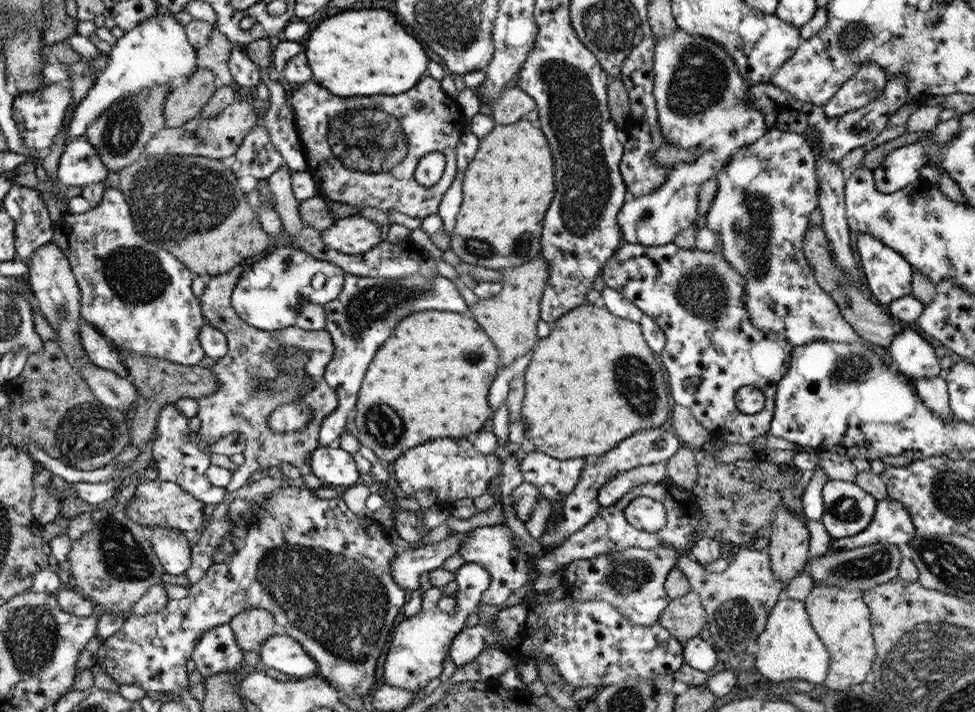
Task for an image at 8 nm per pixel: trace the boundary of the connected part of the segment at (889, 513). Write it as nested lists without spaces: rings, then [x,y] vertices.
[[[887,498],[877,502],[874,518],[868,527],[854,536],[831,538],[828,551],[847,551],[874,543],[907,546],[916,536],[908,509],[902,503]]]

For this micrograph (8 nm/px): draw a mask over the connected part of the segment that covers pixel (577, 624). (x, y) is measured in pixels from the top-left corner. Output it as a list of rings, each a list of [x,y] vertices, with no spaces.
[[[519,594],[499,610],[493,626],[487,626],[485,622],[480,622],[474,627],[464,626],[462,630],[459,630],[450,645],[448,655],[458,668],[460,665],[474,660],[474,657],[482,653],[486,647],[498,647],[498,649],[508,652],[512,658],[520,657],[522,663],[526,663],[530,659],[538,662],[540,659],[540,661],[556,665],[560,677],[564,677],[564,681],[568,681],[568,685],[572,686],[574,690],[586,685],[595,686],[596,690],[600,690],[608,685],[615,685],[630,679],[660,679],[660,675],[664,673],[674,676],[674,673],[685,663],[682,646],[683,643],[671,636],[669,630],[666,630],[662,624],[654,622],[650,626],[642,626],[642,624],[630,622],[609,602],[600,600],[578,602],[569,594],[563,599],[540,602],[536,596],[528,597]]]

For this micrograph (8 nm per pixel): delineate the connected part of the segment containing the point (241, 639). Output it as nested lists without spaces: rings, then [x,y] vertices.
[[[248,608],[228,622],[243,652],[258,651],[262,644],[276,635],[276,623],[274,615],[264,608]]]

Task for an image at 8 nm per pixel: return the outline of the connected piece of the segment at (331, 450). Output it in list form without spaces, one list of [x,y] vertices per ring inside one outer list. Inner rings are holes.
[[[321,446],[311,454],[311,469],[326,486],[337,489],[358,484],[358,467],[354,458],[342,447]]]

